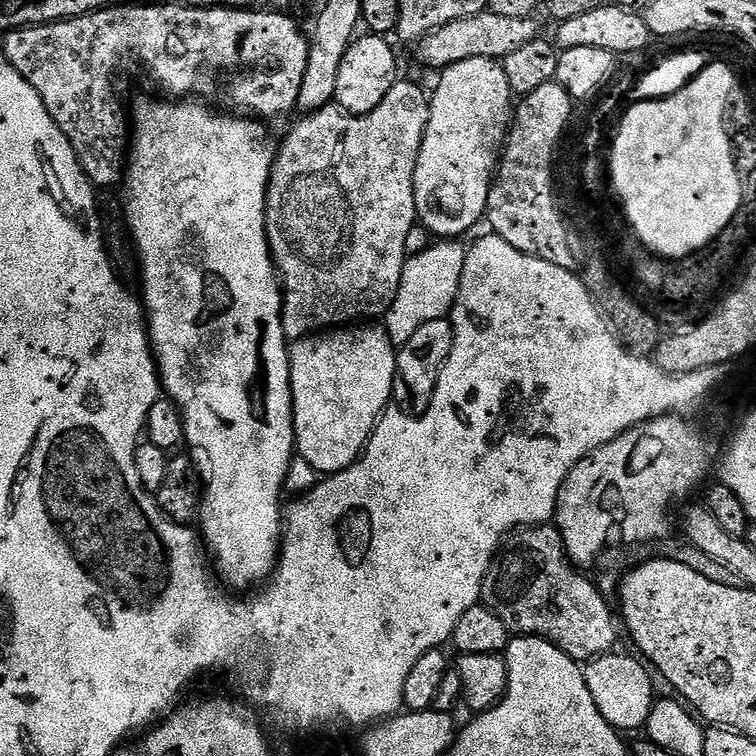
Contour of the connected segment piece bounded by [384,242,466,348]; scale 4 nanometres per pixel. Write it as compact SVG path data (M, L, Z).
M432 242L429 248L421 247L415 254L409 255L404 262L402 282L390 310L384 317L384 327L395 347L410 340L426 322L445 319L455 306L459 280L463 271L465 245L460 242Z

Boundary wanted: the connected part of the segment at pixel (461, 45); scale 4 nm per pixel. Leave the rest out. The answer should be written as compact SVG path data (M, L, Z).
M487 10L458 18L441 28L435 28L419 41L416 56L428 68L443 70L457 64L466 62L466 58L490 58L495 60L510 55L518 46L526 46L526 42L537 39L537 21L532 18L502 18L502 14L494 14Z

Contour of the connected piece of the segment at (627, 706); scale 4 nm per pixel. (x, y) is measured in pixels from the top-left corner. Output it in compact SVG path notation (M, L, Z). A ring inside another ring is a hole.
M613 650L607 656L587 661L584 677L590 698L594 698L594 706L598 706L602 718L606 718L612 728L629 734L635 728L643 729L648 723L654 703L652 680L648 677L649 669L635 655L619 656L618 653L619 651Z

